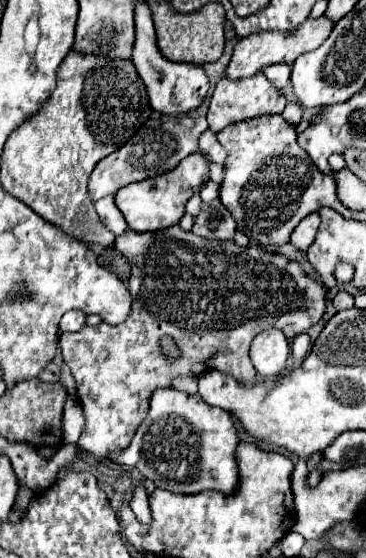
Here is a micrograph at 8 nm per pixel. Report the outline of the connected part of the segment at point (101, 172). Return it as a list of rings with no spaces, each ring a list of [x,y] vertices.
[[[161,118],[161,120],[149,120],[145,126],[137,130],[137,134],[121,146],[117,152],[109,154],[107,158],[99,160],[95,170],[91,172],[89,180],[89,194],[91,200],[99,200],[105,196],[115,194],[119,188],[139,182],[145,178],[153,178],[157,174],[165,174],[173,170],[185,156],[193,154],[197,150],[197,138],[201,132],[207,130],[205,118]]]

